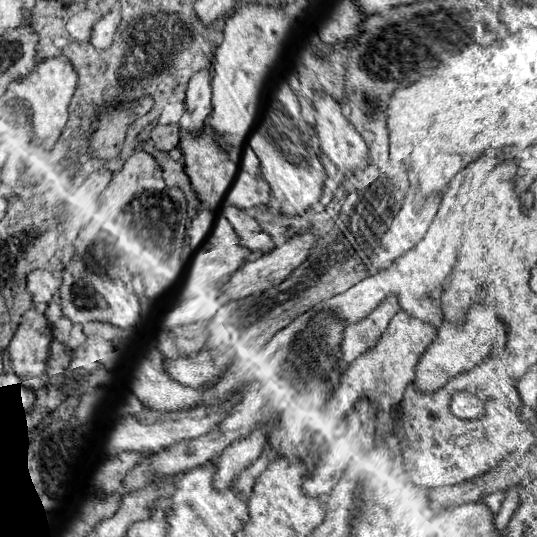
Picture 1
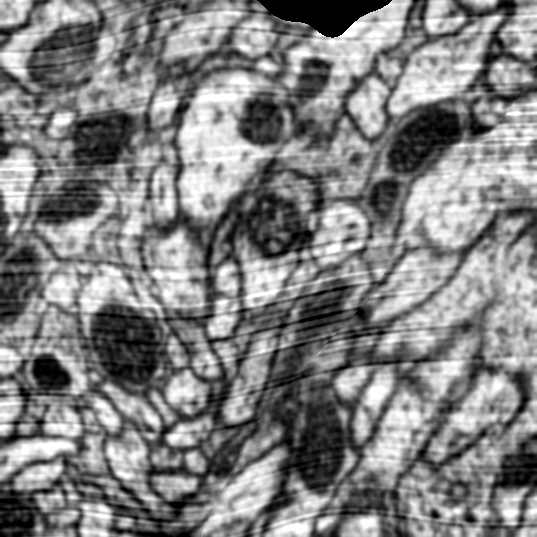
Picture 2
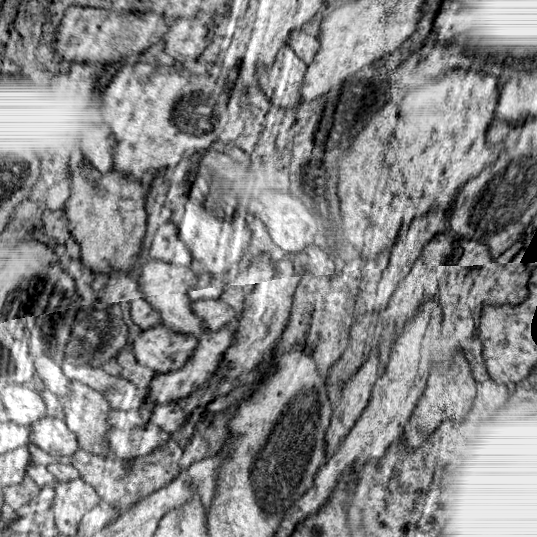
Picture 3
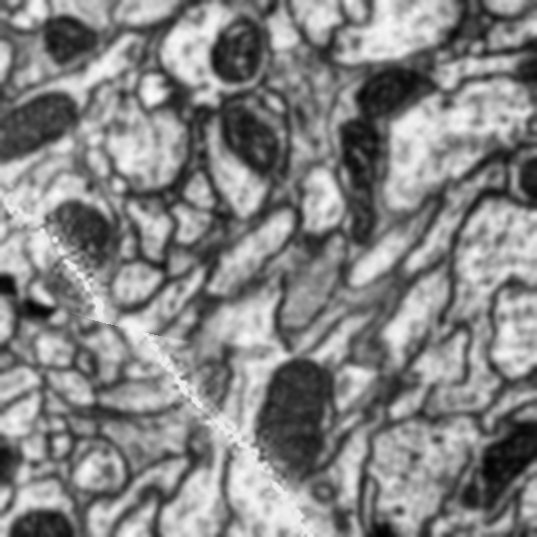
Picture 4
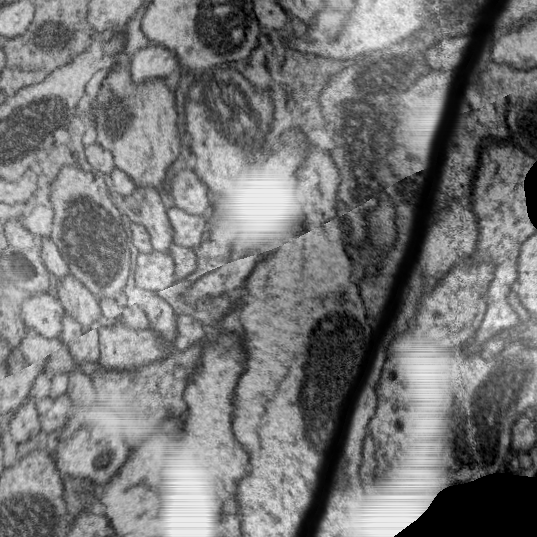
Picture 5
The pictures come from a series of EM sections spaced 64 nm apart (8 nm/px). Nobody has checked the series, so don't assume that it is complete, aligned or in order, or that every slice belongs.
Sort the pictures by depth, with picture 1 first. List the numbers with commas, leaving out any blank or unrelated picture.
1, 2, 3, 4, 5

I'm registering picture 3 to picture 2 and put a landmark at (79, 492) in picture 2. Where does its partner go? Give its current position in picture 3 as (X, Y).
(52, 475)

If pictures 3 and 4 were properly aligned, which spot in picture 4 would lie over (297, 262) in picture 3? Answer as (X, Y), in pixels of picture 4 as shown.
(312, 236)

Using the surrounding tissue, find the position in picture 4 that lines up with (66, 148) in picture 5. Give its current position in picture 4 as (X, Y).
(66, 156)

